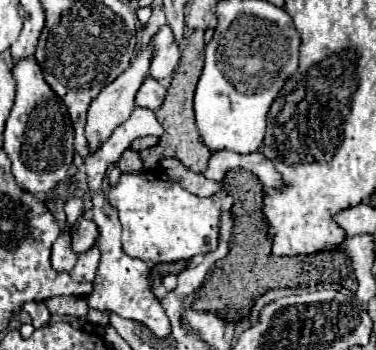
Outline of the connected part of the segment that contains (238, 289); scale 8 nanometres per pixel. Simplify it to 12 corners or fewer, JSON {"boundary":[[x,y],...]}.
{"boundary":[[230,169],[230,253],[192,309],[226,323],[278,287],[358,283],[346,251],[272,257],[262,183]]}

